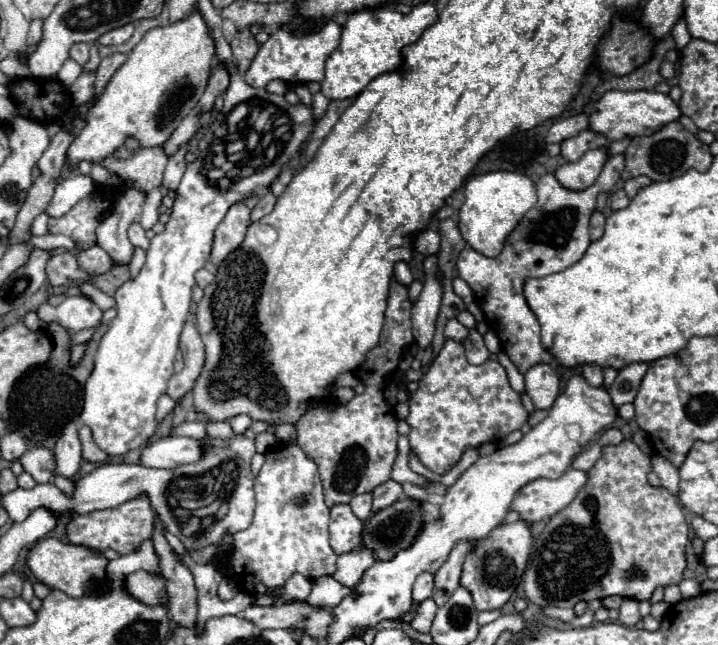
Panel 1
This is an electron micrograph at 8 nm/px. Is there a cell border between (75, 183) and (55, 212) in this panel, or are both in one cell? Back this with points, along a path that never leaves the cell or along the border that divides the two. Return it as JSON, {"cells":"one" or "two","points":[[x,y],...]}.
{"cells":"one","points":[[68,198]]}

